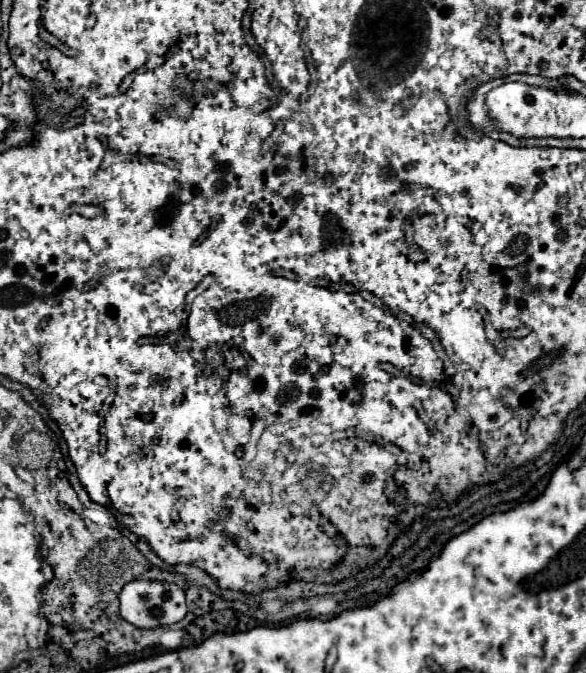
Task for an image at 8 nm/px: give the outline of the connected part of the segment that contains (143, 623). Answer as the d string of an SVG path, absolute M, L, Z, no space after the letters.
M132 580L120 592L120 616L136 628L156 628L180 622L186 616L184 590L174 582Z

